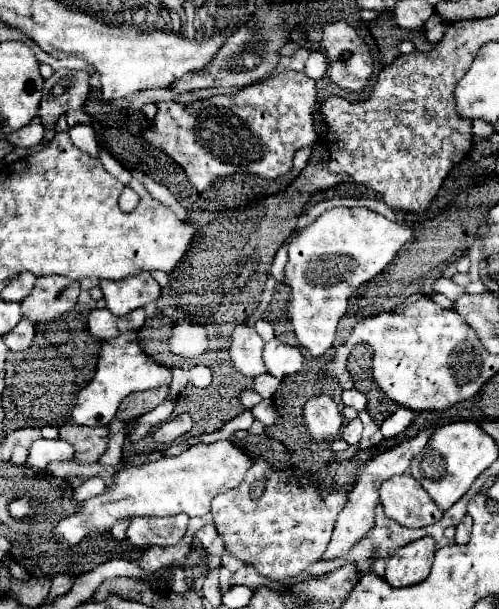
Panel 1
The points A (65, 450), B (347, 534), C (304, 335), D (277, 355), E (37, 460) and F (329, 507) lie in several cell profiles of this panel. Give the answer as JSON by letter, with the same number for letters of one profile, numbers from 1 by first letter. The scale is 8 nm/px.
{"A":1,"B":2,"C":3,"D":4,"E":1,"F":5}

